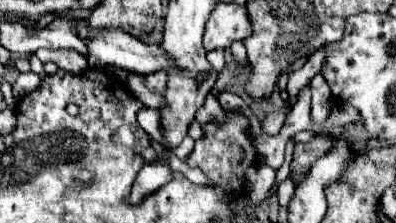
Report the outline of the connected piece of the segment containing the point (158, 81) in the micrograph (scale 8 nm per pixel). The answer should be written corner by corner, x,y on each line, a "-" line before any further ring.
153,72
147,76
147,86
155,94
165,94
167,90
167,72

